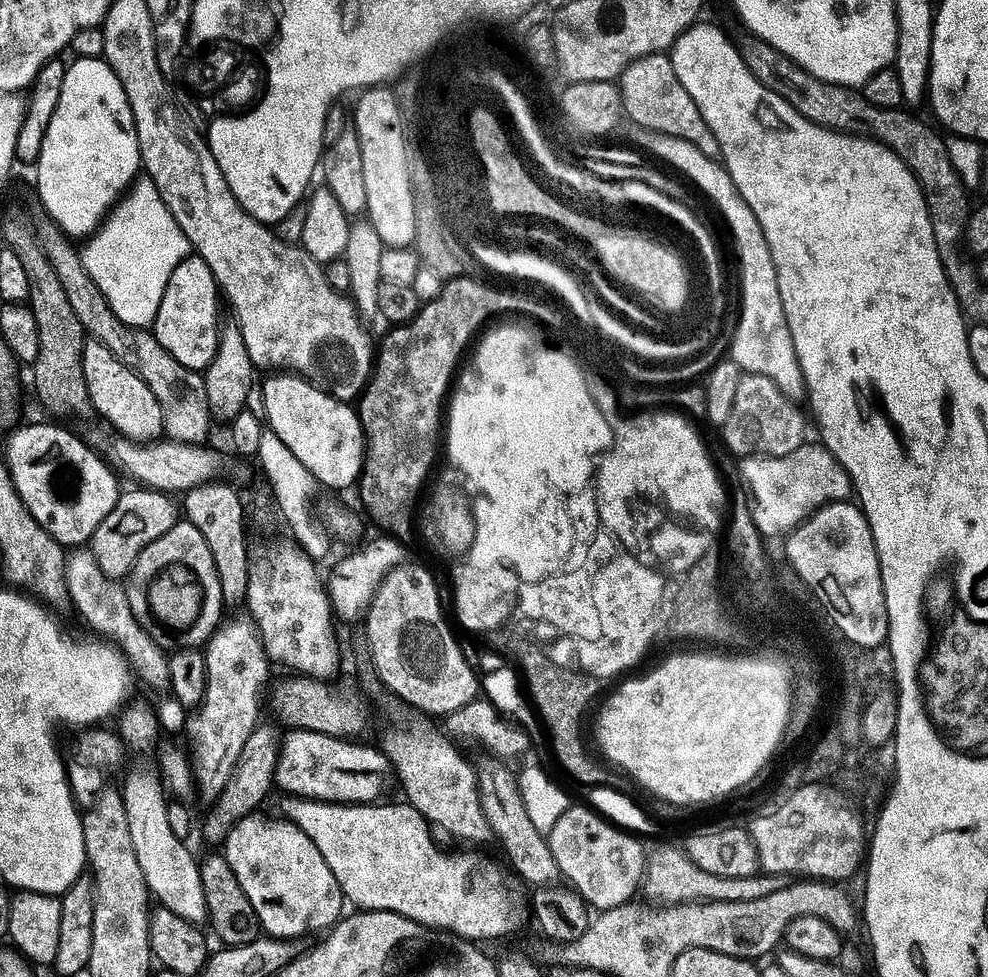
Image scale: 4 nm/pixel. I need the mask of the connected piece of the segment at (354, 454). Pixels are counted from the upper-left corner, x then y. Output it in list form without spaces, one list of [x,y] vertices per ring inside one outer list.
[[[284,372],[272,376],[264,384],[262,396],[264,416],[269,429],[276,434],[275,439],[286,445],[321,487],[354,488],[364,469],[366,447],[359,413],[349,403],[297,374]]]

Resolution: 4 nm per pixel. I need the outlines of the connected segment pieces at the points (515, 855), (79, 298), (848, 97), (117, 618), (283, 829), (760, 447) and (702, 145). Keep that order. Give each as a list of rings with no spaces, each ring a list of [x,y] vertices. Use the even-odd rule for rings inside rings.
[[[491,762],[483,769],[479,769],[480,777],[480,801],[484,807],[486,818],[492,827],[492,836],[500,839],[512,868],[528,883],[533,884],[533,889],[542,889],[555,885],[561,879],[558,862],[554,862],[552,847],[546,837],[539,833],[528,817],[517,777],[512,776],[511,767],[500,762]]]
[[[55,224],[39,225],[39,238],[46,258],[62,280],[68,299],[82,323],[84,331],[95,342],[106,346],[124,366],[134,370],[150,388],[162,408],[165,437],[169,441],[184,444],[205,445],[210,434],[212,415],[209,395],[206,394],[204,376],[182,366],[169,351],[158,342],[155,333],[147,329],[126,326],[110,308],[97,283],[90,278],[84,265],[84,257],[73,241],[65,236]]]
[[[756,42],[756,45],[746,52],[746,59],[752,71],[764,83],[764,87],[777,92],[783,100],[789,100],[794,110],[798,110],[798,114],[802,114],[810,122],[829,130],[839,130],[844,134],[871,134],[877,141],[891,148],[916,173],[916,179],[920,181],[925,193],[937,192],[940,195],[931,197],[930,204],[938,216],[940,211],[941,218],[948,225],[945,228],[942,226],[936,228],[937,244],[944,250],[959,246],[960,235],[963,232],[965,235],[965,224],[970,216],[968,196],[964,193],[966,184],[952,168],[943,139],[940,141],[926,125],[919,124],[912,116],[907,116],[904,110],[881,110],[861,98],[855,91],[840,88],[837,84],[825,84],[767,43]]]
[[[80,548],[69,555],[66,564],[68,597],[72,606],[82,614],[87,624],[99,637],[114,641],[127,657],[135,675],[154,687],[167,689],[170,686],[169,657],[145,625],[137,620],[130,606],[127,587],[117,579],[107,576],[100,568],[91,549]]]
[[[253,814],[237,822],[226,848],[227,860],[252,902],[261,929],[271,939],[295,941],[306,934],[323,933],[343,917],[344,892],[318,846],[298,826],[283,818],[263,820]]]
[[[745,375],[738,386],[738,394],[734,400],[733,412],[730,414],[729,422],[722,428],[724,440],[728,443],[728,448],[737,458],[747,456],[788,456],[794,454],[796,450],[806,443],[804,435],[808,432],[808,424],[804,421],[804,416],[799,412],[797,405],[778,388],[770,378],[761,376]]]
[[[668,54],[647,56],[634,62],[627,68],[618,81],[621,95],[624,97],[624,111],[633,116],[648,134],[682,138],[702,150],[702,154],[713,158],[720,156],[720,143],[710,130],[706,118],[698,110],[694,98],[686,94],[686,86],[678,82],[678,74]]]

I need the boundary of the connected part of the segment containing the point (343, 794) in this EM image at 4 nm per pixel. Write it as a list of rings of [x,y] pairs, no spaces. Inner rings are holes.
[[[297,730],[293,733],[294,749],[285,747],[281,751],[278,763],[277,785],[286,794],[295,794],[301,799],[316,799],[328,803],[352,803],[366,806],[377,803],[385,786],[386,778],[392,770],[391,763],[377,747],[368,748],[341,737],[315,733],[314,731]]]

